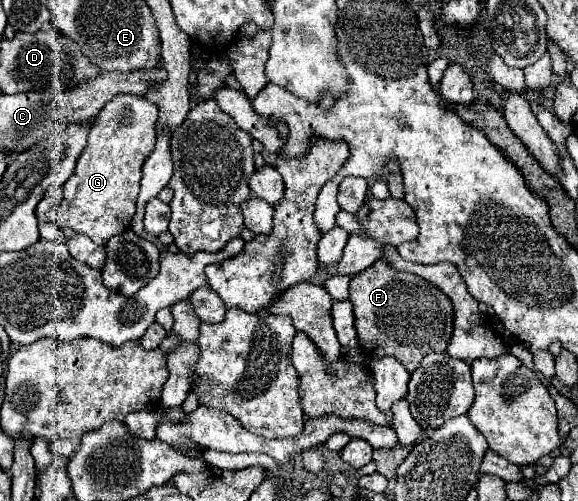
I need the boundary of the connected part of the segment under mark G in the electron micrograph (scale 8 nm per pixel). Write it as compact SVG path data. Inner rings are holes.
M117 95L95 117L87 145L77 159L73 175L65 183L65 199L47 215L49 221L85 233L93 243L105 245L113 235L131 227L139 193L141 167L155 147L157 105L137 95Z

